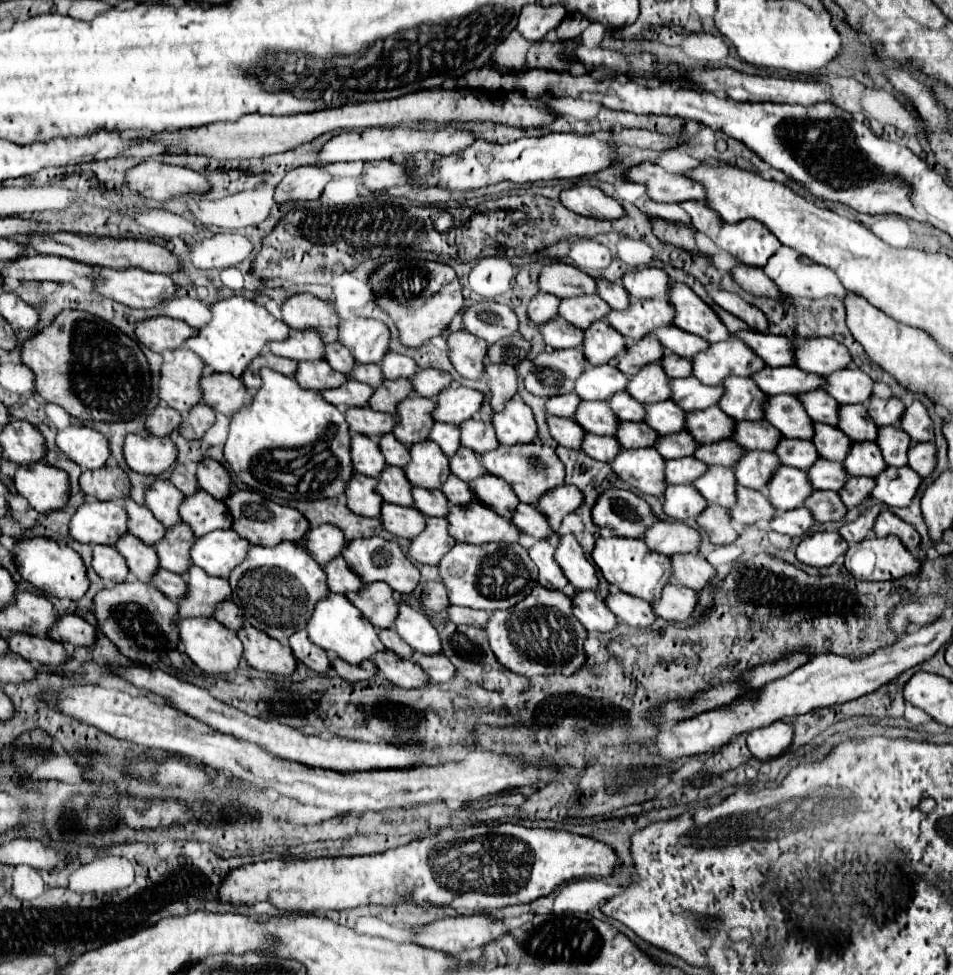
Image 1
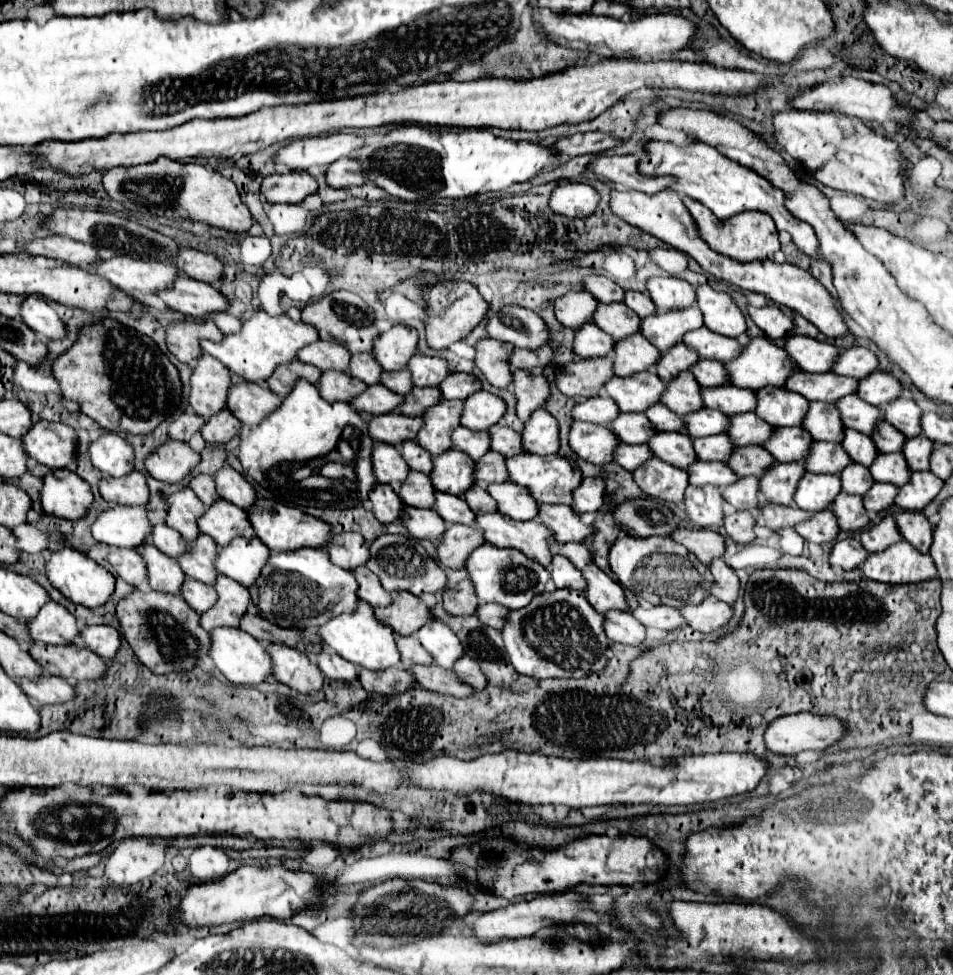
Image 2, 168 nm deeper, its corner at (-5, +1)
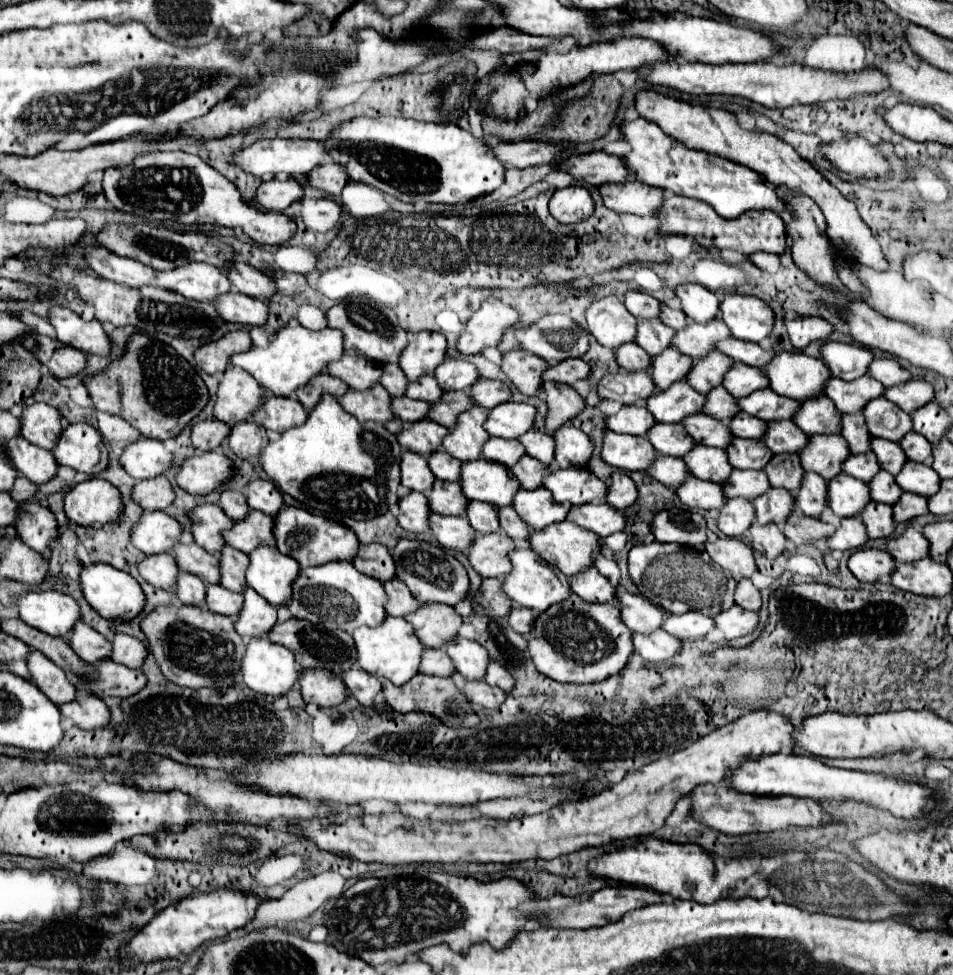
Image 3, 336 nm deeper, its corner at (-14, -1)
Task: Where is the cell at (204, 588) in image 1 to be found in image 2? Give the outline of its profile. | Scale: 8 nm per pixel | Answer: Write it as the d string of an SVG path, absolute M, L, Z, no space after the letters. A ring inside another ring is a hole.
M227 576L217 578L215 590L219 594L219 600L211 610L201 614L201 626L207 632L217 626L239 628L239 620L249 610L249 604L251 604L249 590Z

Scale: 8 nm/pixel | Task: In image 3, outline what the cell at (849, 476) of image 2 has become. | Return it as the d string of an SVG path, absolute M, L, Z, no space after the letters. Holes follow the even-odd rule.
M880 470L872 480L870 480L870 498L876 502L884 502L884 504L894 504L896 496L900 496L902 488L894 482L894 476Z

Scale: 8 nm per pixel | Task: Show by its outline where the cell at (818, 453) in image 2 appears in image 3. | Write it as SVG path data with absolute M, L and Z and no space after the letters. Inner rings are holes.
M872 452L866 454L850 454L844 462L842 462L842 472L868 482L872 480L872 476L880 470L880 466L876 464L876 456L872 456Z

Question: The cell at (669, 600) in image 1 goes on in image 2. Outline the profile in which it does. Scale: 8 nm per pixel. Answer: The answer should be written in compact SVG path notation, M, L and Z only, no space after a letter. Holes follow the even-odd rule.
M709 594L703 604L699 604L699 606L689 604L685 608L681 608L681 612L689 626L693 626L695 630L705 632L705 634L721 630L733 618L733 606L715 598L713 594Z

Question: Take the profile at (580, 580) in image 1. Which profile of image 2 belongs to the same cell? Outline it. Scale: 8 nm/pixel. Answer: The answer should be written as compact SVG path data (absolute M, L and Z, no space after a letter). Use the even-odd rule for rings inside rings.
M595 564L585 566L581 572L587 580L587 598L599 614L605 614L609 610L619 610L619 612L631 610L629 602L625 598L625 590L621 588L619 582L609 578Z

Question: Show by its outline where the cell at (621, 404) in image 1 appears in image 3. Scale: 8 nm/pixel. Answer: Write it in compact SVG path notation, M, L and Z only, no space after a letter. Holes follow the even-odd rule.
M698 412L694 416L686 416L682 420L688 436L696 442L696 444L704 444L704 446L716 446L716 448L726 448L728 440L732 438L732 434L728 432L728 426L720 420L708 418L706 414Z

